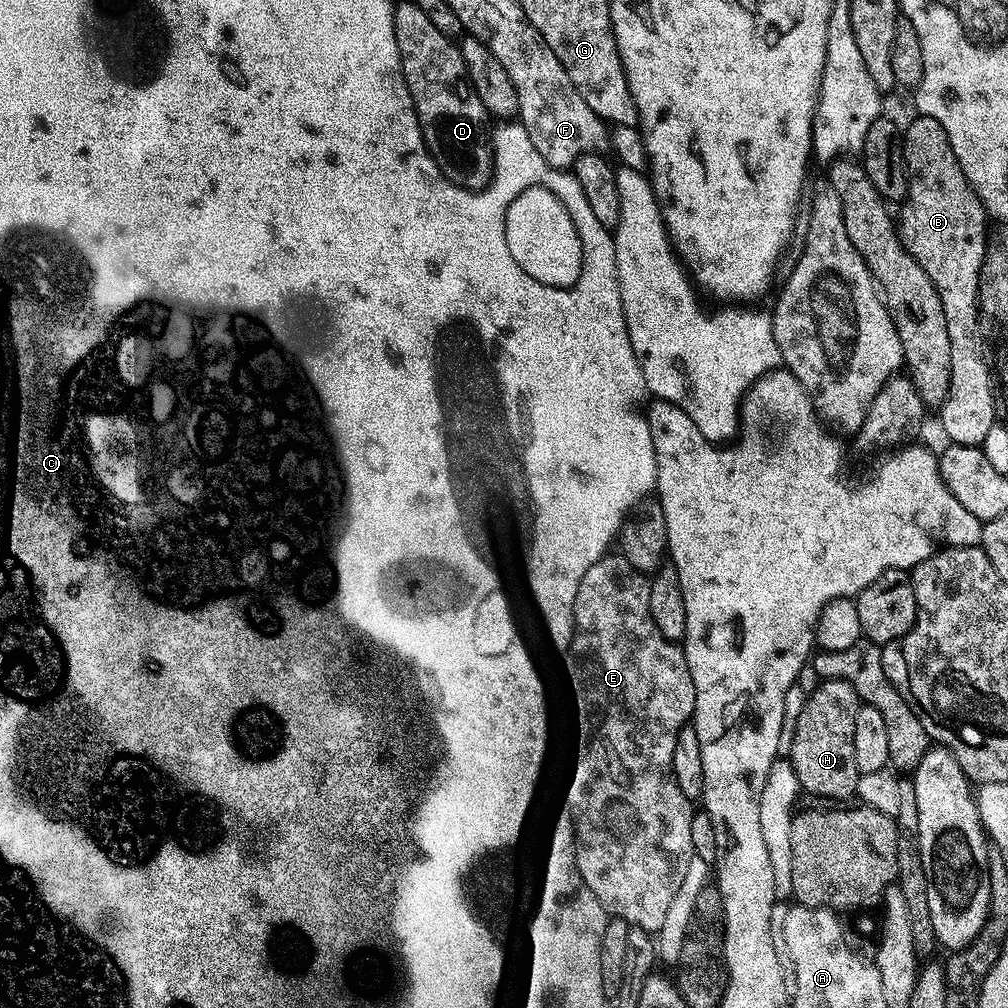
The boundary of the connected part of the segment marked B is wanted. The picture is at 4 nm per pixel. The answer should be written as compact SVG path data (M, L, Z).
M917 115L902 135L904 157L908 163L908 194L899 205L899 208L901 207L900 216L898 212L900 241L904 244L904 249L918 262L918 266L922 266L926 274L930 274L930 282L934 282L938 290L938 298L942 298L942 310L946 314L946 330L950 334L950 346L952 347L950 390L944 403L938 409L940 424L944 427L945 434L949 436L947 439L951 443L980 446L983 445L986 434L990 434L990 426L998 420L994 380L990 375L989 365L986 360L986 365L984 365L984 360L980 357L979 350L976 349L980 267L984 261L986 241L990 235L990 227L988 228L990 217L985 212L978 194L974 194L970 182L966 182L966 174L962 174L962 166L958 166L958 158L954 158L950 138L942 122L929 116Z

